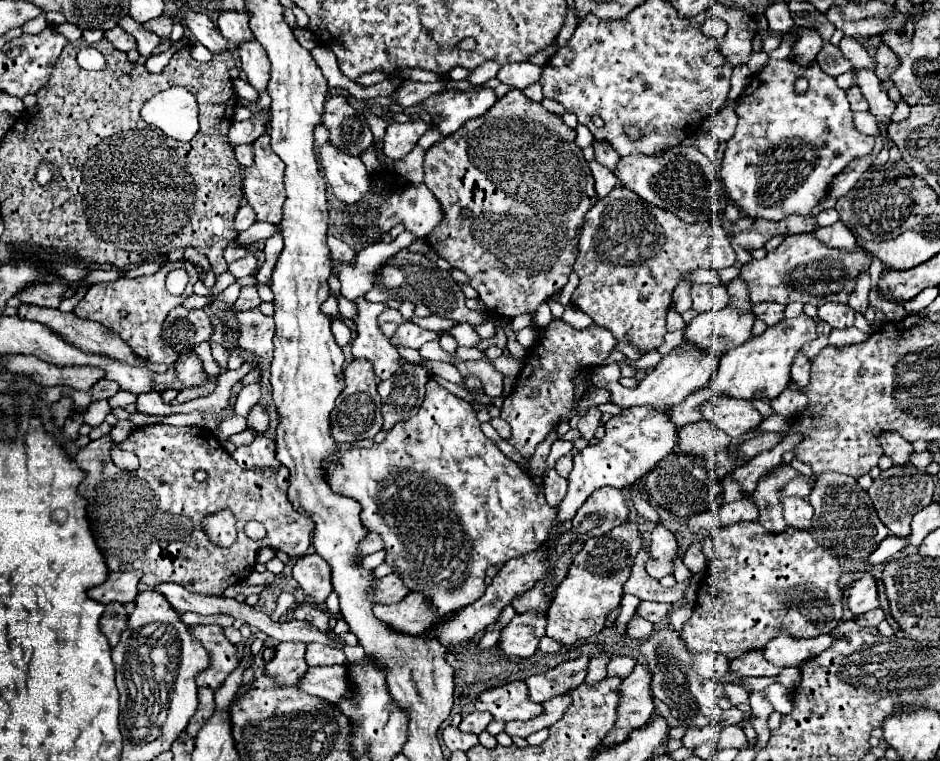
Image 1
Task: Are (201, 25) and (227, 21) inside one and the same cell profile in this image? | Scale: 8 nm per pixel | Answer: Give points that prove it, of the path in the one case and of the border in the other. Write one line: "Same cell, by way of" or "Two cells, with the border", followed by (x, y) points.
Two cells, with the border (215, 23), (215, 25), (218, 27), (218, 30), (228, 40), (235, 42), (237, 45)

